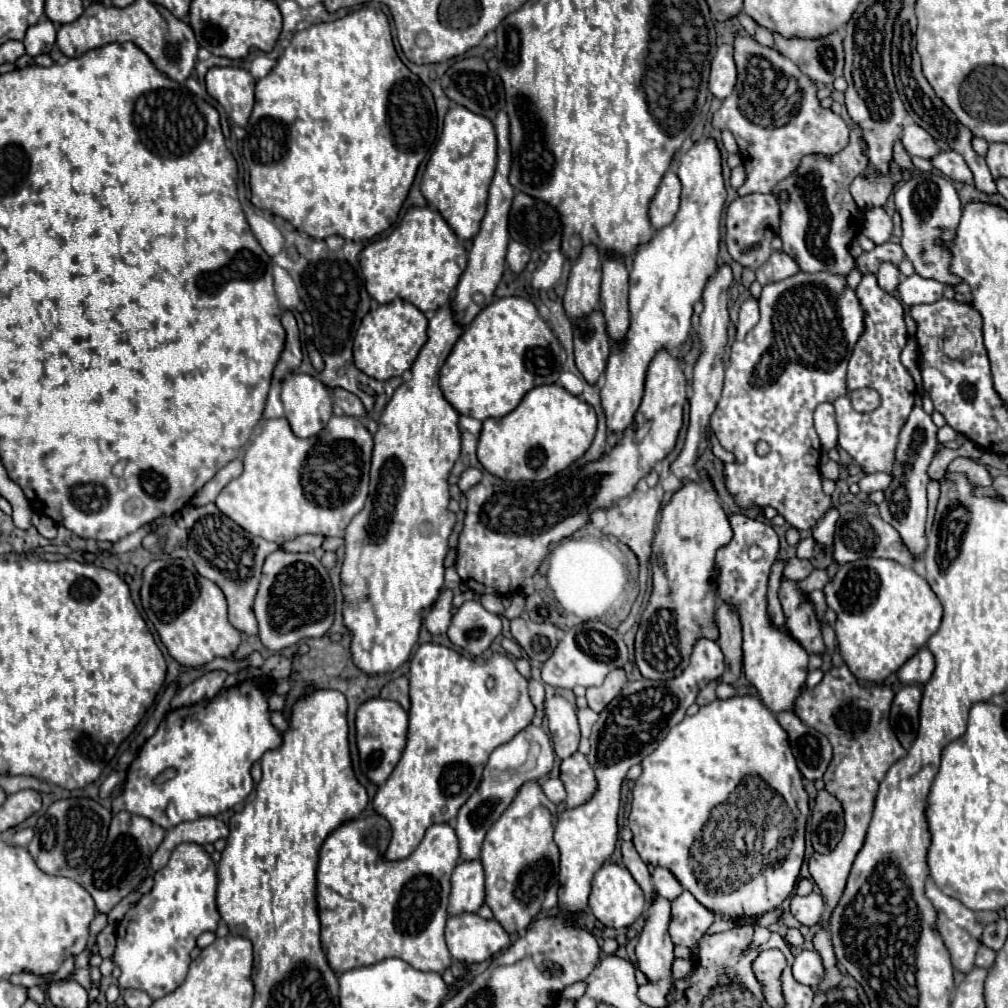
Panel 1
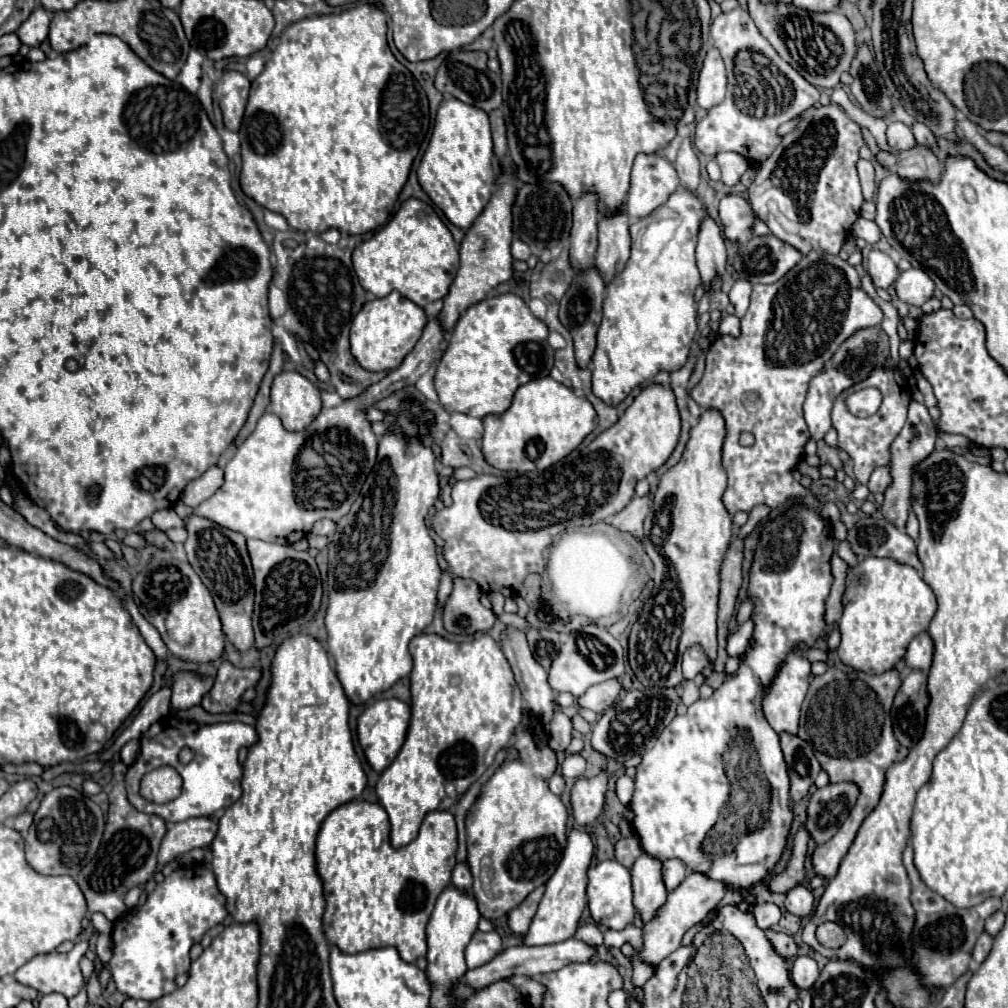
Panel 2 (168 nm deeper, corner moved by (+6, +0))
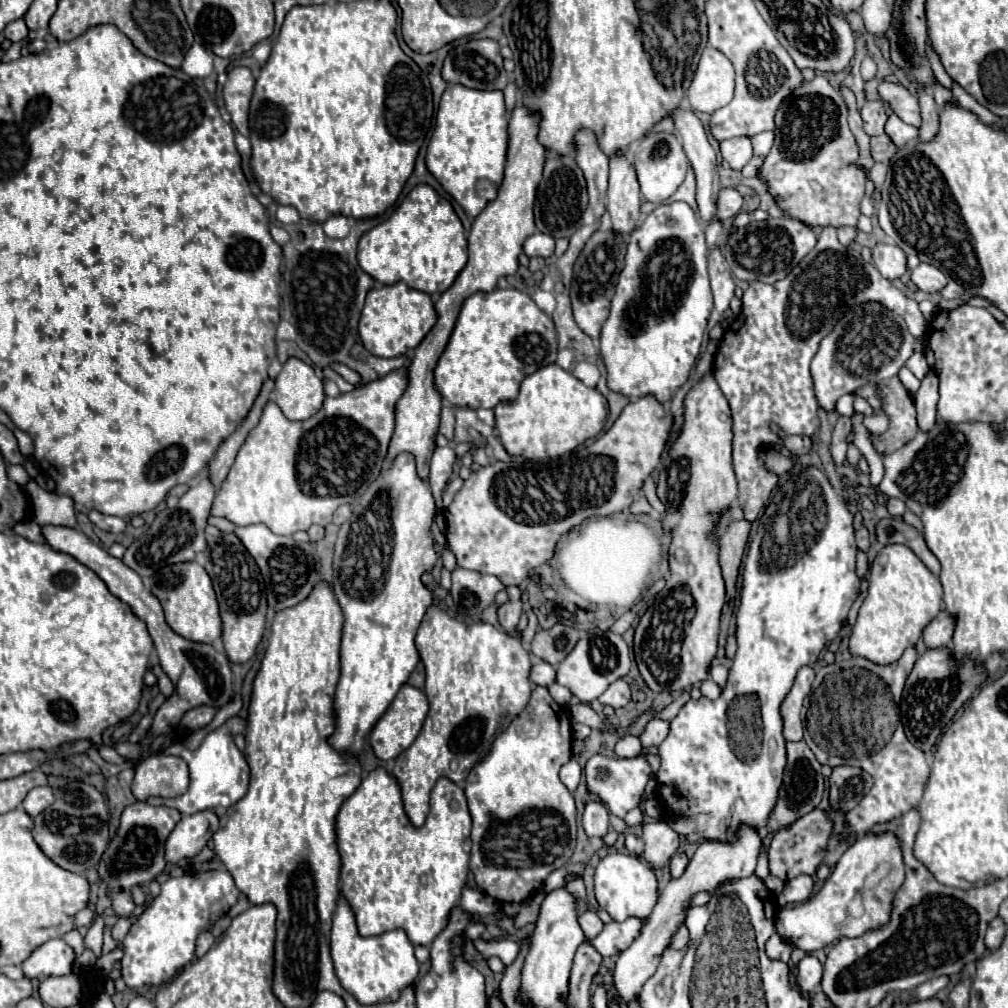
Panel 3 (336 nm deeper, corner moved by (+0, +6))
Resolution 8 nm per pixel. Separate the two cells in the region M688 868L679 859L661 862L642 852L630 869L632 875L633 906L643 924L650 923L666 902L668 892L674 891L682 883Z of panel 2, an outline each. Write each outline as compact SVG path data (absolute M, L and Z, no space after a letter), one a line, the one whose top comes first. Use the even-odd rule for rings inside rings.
M642 852L630 869L632 875L633 906L643 924L650 923L666 902L668 892L663 884L662 862Z
M679 859L663 861L661 873L666 891L674 891L677 886L682 883L682 880L685 879L686 875L689 875L690 871L690 868L683 864Z

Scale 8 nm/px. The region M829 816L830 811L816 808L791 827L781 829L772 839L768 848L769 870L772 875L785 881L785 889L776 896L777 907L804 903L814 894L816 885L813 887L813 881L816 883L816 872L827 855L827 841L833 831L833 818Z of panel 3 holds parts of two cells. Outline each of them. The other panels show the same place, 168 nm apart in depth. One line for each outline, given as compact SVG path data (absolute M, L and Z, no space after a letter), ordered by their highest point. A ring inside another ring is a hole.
M816 808L798 819L791 827L781 829L768 848L770 873L785 882L802 874L815 877L818 868L823 864L823 858L827 855L827 841L833 831L833 818L829 816L830 811Z
M807 874L798 875L790 879L790 881L786 881L785 889L776 896L777 907L784 908L789 905L798 905L807 901L816 889L816 885L813 887L813 881L816 883L815 877Z

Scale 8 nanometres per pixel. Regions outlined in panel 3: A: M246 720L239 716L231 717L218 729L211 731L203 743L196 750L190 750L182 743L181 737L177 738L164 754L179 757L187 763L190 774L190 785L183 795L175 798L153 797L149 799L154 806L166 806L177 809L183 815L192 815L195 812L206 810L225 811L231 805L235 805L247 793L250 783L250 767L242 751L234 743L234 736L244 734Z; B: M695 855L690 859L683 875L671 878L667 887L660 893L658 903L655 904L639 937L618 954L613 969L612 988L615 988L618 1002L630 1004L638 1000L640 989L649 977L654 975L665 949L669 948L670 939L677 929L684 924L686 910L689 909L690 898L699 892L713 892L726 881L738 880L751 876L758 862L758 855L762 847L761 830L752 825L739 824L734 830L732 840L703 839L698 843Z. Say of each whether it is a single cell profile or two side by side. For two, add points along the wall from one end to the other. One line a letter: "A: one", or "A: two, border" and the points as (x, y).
A: one
B: one

